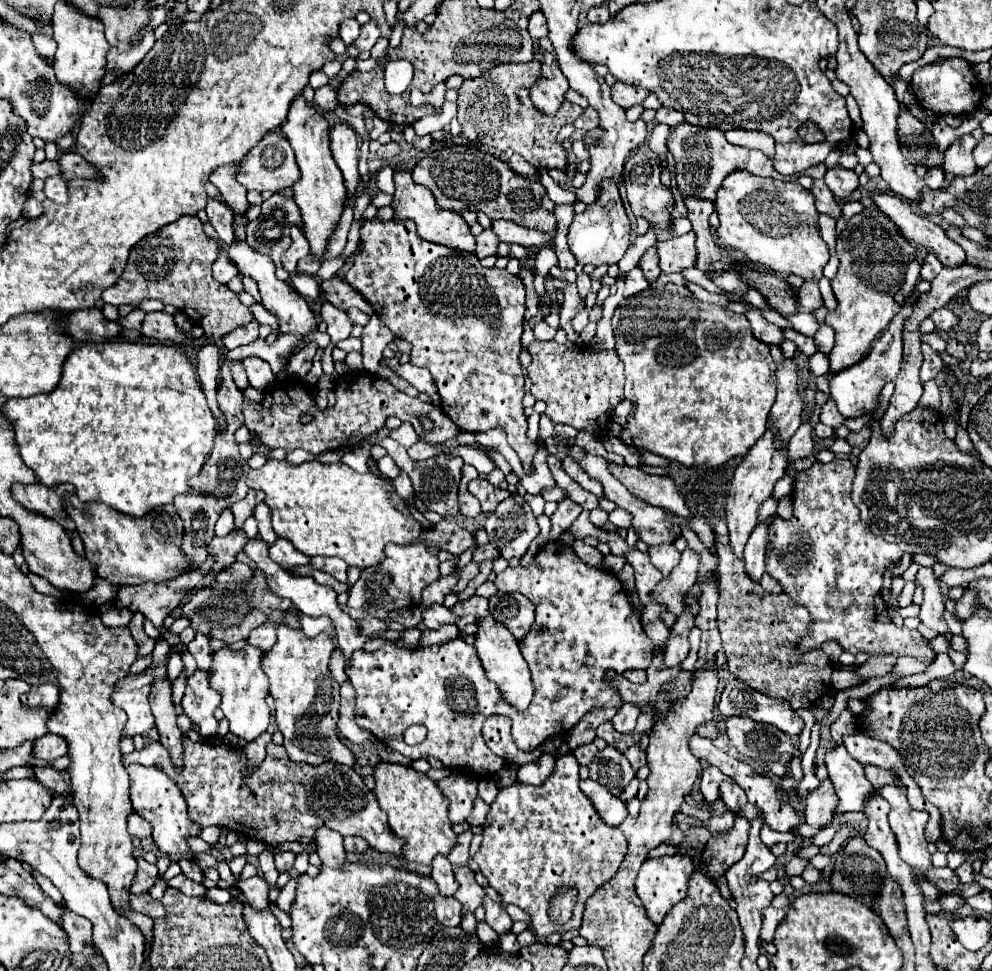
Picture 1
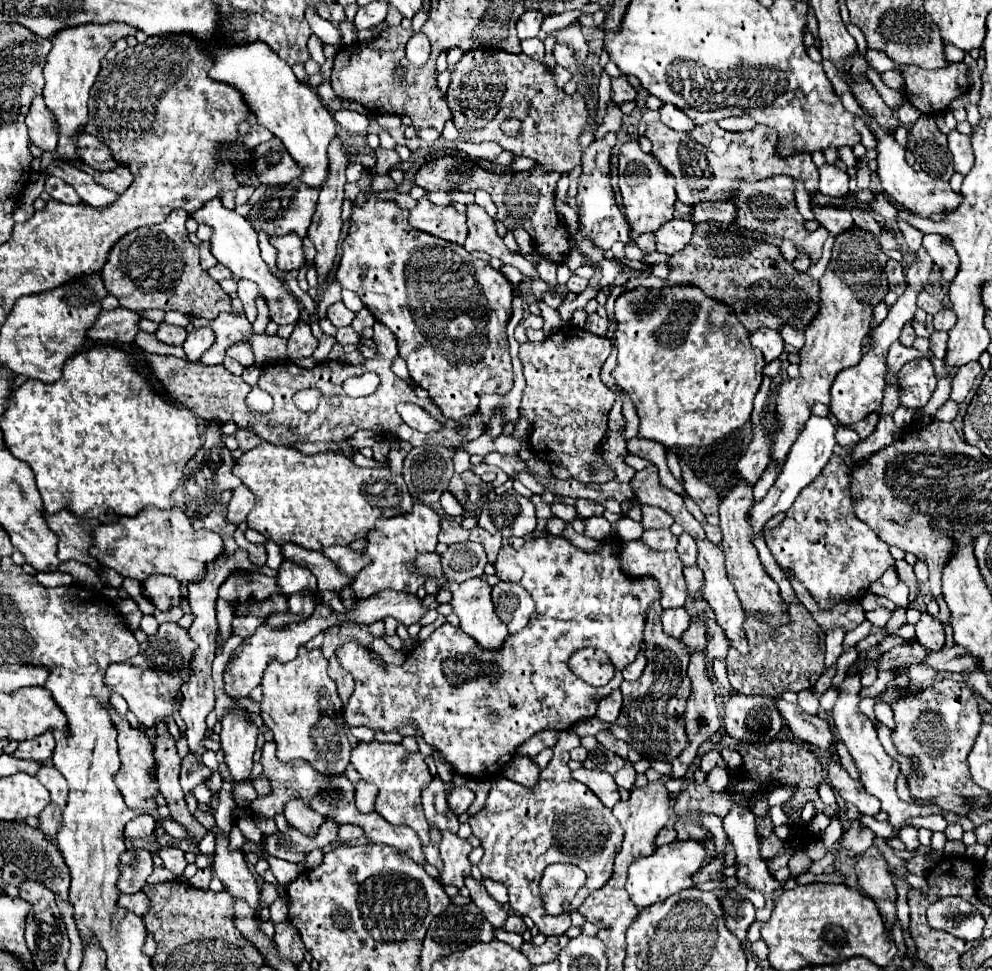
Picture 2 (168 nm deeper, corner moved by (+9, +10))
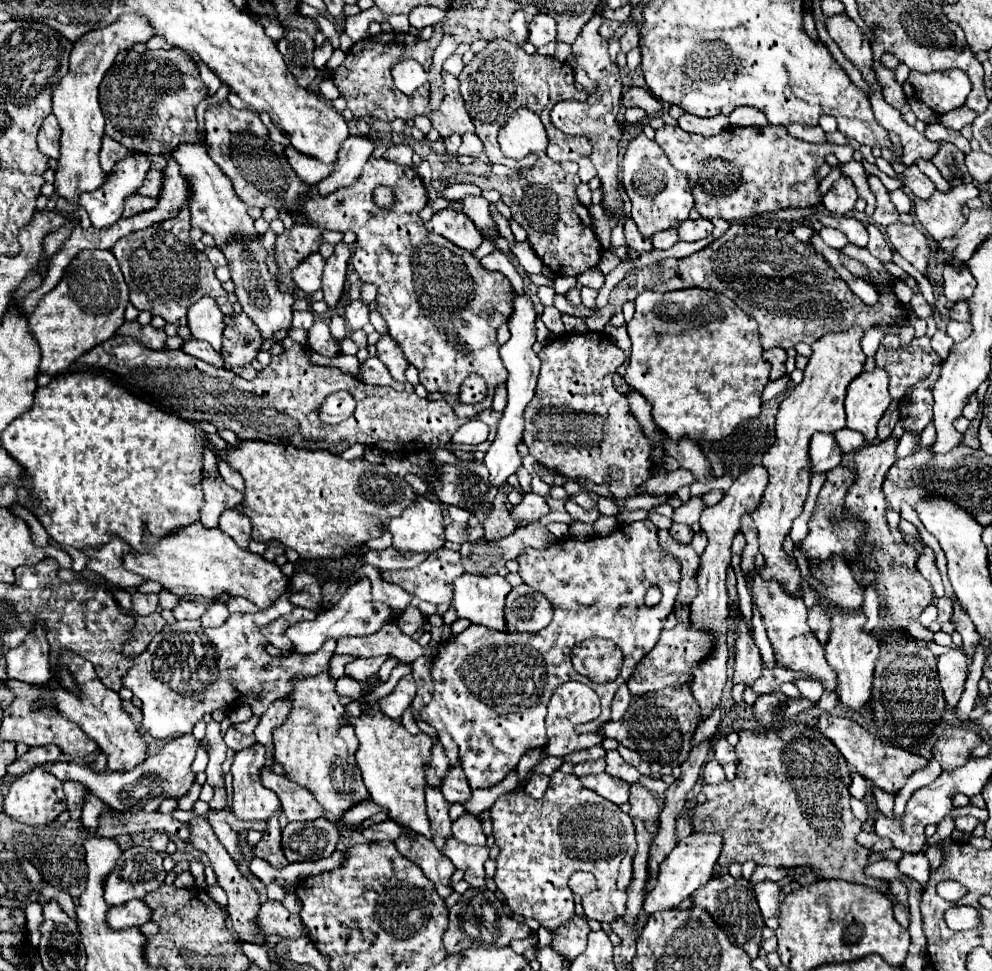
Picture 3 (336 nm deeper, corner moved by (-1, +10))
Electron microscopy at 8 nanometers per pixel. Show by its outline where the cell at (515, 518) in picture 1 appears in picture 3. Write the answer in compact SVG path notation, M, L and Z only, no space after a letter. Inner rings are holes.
M530 492L530 494L524 494L522 502L520 502L518 506L514 506L510 514L512 514L512 518L514 518L516 524L518 524L520 520L528 520L528 522L538 520L538 518L546 516L548 512L550 512L550 508L548 508L544 496Z

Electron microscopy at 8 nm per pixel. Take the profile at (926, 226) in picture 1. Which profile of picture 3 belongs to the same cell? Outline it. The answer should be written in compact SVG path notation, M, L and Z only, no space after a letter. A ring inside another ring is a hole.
M944 268L944 296L950 302L968 300L972 296L972 290L976 288L974 276L964 268L964 272L952 272L952 268Z

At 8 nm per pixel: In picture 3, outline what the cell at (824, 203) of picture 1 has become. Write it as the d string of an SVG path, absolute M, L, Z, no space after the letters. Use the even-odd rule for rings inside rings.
M822 214L820 222L824 226L830 226L830 228L836 228L836 230L844 232L846 238L852 244L856 244L860 248L866 248L866 244L868 244L868 232L866 232L866 228L864 228L864 224L860 220L846 218L846 216L828 216L828 214Z

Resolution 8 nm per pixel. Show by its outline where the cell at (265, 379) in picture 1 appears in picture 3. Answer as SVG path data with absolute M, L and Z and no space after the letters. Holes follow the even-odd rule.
M234 314L234 326L226 326L222 332L222 358L226 368L242 366L258 356L262 344L258 328L244 314Z

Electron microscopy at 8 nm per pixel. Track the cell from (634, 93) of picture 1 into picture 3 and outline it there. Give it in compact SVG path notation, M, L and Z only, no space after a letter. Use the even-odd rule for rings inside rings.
M630 88L630 90L626 90L626 94L622 96L622 104L626 108L642 108L650 116L658 114L662 110L660 100L646 88Z

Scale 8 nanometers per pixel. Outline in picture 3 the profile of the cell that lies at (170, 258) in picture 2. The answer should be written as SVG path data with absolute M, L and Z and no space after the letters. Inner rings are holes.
M184 206L184 208L180 208L178 216L170 218L170 220L164 220L160 224L152 224L150 228L140 230L140 232L136 232L132 236L124 236L112 248L112 252L116 254L116 260L118 260L118 264L122 268L122 274L128 280L130 302L138 310L148 310L150 314L162 316L166 322L172 322L172 324L178 324L178 326L186 324L188 308L194 302L198 302L202 296L212 296L220 304L220 310L224 314L234 312L232 304L228 302L228 294L222 288L222 282L214 276L214 266L210 264L210 260L206 258L204 252L196 250L196 246L190 240L188 232L190 232L190 210L188 210L188 206Z

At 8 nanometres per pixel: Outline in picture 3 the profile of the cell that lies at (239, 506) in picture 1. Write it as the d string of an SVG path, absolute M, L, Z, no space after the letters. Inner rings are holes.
M224 510L220 514L220 524L218 528L228 534L240 548L248 548L250 544L250 532L252 532L252 524L248 520L248 516L240 516L238 510Z

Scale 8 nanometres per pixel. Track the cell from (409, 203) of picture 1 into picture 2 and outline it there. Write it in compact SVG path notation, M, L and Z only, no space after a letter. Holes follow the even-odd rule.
M422 196L416 202L414 210L410 210L410 224L422 232L428 232L432 236L438 236L456 244L464 244L468 236L466 216L452 206L440 208L432 204L428 196Z

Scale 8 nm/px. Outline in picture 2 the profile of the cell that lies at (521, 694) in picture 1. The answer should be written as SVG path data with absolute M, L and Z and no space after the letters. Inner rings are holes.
M470 578L448 588L452 592L452 612L460 618L462 632L472 636L482 648L498 652L508 636L508 628L494 612L490 586L482 578Z

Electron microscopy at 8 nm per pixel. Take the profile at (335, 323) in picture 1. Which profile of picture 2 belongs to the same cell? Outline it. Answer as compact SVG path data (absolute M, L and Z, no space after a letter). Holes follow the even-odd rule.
M336 302L336 304L332 304L332 306L328 308L328 320L330 320L336 328L348 326L354 316L356 316L356 314L350 312L342 302Z

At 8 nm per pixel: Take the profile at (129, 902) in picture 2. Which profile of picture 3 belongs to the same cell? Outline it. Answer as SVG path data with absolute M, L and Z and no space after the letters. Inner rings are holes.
M130 900L120 908L110 908L106 912L106 922L112 930L142 926L144 922L148 922L148 906L142 900Z

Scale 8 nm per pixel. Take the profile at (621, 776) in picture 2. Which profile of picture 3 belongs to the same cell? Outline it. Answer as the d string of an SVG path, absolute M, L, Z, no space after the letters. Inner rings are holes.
M638 782L630 786L630 818L642 820L646 830L650 834L658 832L658 814L660 814L660 806L656 802L656 798L652 796L650 790L646 790L644 786L640 786Z

